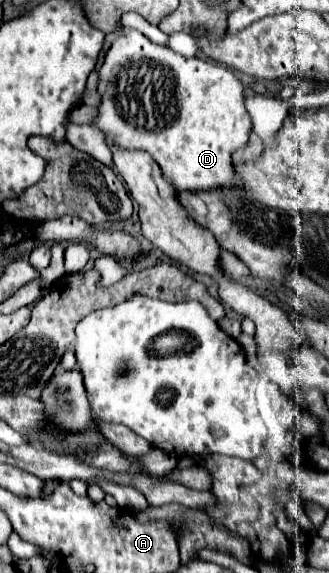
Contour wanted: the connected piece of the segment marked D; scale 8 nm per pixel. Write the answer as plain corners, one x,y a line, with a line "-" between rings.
126,27
126,31
120,33
120,39
116,39
110,47
110,53
106,53
104,65
100,69
98,91
102,95
102,105
94,125
106,133
108,143
148,151
160,165
162,175
176,189
200,191
234,187
240,183
232,171
230,155
232,151
246,145
252,123
244,109
244,87
228,67
178,55
168,47
148,41
136,29

